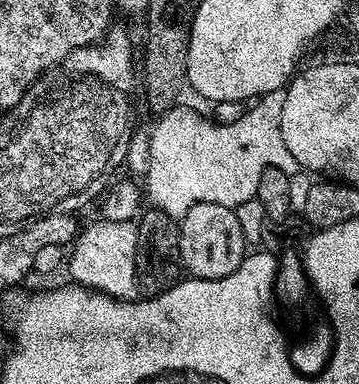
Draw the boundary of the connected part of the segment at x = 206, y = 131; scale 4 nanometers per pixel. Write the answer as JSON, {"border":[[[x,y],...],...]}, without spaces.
{"border":[[[286,89],[274,90],[264,94],[262,98],[252,101],[244,109],[243,115],[233,124],[224,126],[216,124],[210,117],[202,118],[195,110],[184,104],[176,104],[162,115],[149,133],[149,168],[145,175],[147,194],[151,197],[151,206],[165,212],[170,218],[181,220],[193,204],[221,204],[237,207],[245,204],[245,200],[255,197],[261,174],[267,168],[277,168],[290,176],[300,173],[301,167],[293,160],[293,152],[285,148],[285,140],[281,140],[281,108],[285,108]]]}

